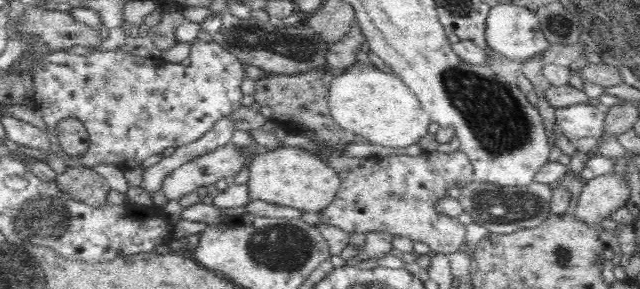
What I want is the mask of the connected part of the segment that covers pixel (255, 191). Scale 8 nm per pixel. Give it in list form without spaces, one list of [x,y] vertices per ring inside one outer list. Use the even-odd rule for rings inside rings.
[[[280,146],[272,151],[262,151],[249,164],[247,186],[251,200],[290,206],[304,213],[318,213],[334,201],[341,183],[338,174],[327,166],[327,162],[324,162],[318,153],[312,154],[297,147]]]

